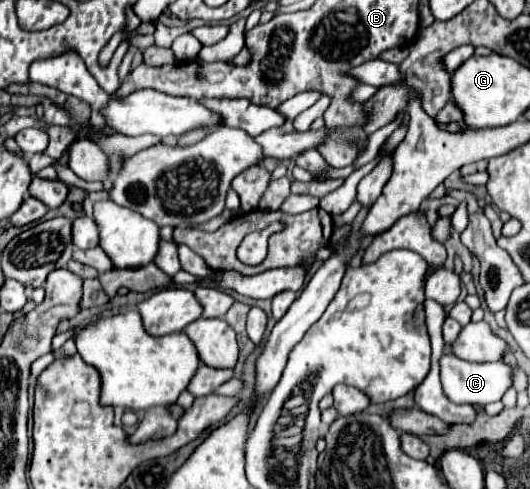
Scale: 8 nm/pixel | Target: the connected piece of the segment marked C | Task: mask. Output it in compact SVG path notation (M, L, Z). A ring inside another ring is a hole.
M445 353L439 359L441 367L441 385L443 393L451 403L457 405L487 405L493 401L501 401L503 393L511 387L511 367L497 363L469 363L463 359L457 359L451 353Z

